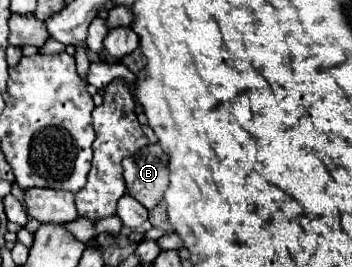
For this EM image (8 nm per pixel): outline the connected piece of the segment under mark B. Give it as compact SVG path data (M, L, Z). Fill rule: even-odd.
M159 143L147 145L123 159L123 169L129 195L147 209L159 205L169 185L169 157L161 151Z

